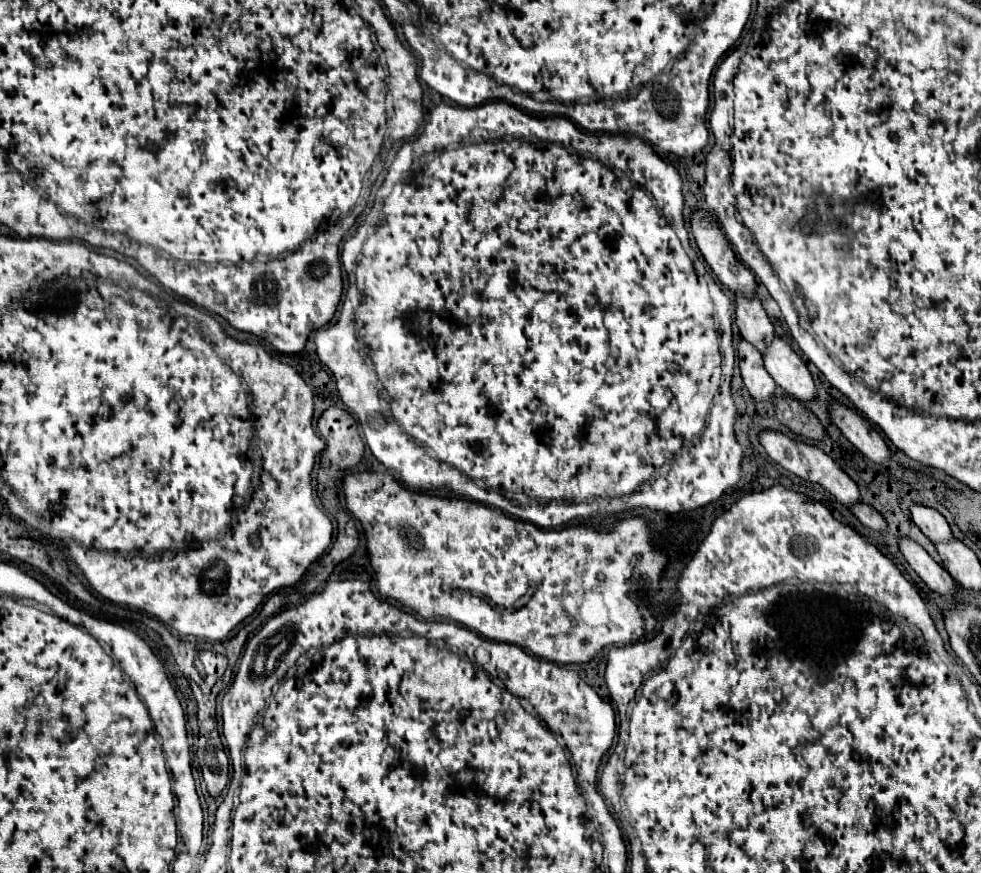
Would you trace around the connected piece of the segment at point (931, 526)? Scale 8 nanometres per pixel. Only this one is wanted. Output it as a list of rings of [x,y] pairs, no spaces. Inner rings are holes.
[[[910,504],[910,514],[914,524],[932,540],[932,542],[944,542],[952,538],[950,526],[946,522],[946,518],[934,510],[934,508],[926,508],[922,504]]]

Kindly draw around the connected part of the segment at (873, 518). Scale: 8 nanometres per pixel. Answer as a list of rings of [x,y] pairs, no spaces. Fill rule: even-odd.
[[[864,502],[854,504],[854,506],[852,506],[852,514],[854,514],[864,526],[868,526],[868,528],[872,528],[872,530],[886,530],[886,520],[884,520],[872,506],[868,506],[868,504],[864,504]]]

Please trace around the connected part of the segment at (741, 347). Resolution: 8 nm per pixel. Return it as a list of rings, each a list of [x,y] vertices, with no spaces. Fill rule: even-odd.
[[[746,340],[738,342],[738,366],[748,392],[756,400],[770,400],[776,390],[776,382],[762,364],[762,354]]]

